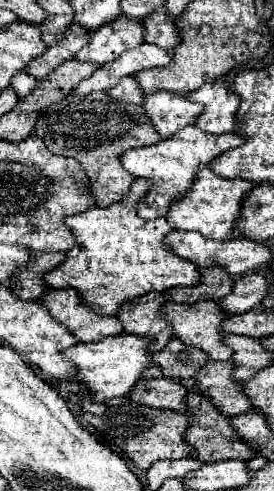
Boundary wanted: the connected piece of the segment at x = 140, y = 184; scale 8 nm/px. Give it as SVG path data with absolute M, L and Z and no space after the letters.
M136 179L126 197L116 205L106 209L92 207L68 217L66 225L76 233L76 245L66 253L66 261L60 267L44 275L44 281L54 289L76 289L84 303L100 315L118 315L124 303L130 303L150 291L198 285L202 279L200 267L176 257L176 253L172 253L172 249L164 243L172 231L166 217L148 220L136 215L136 209L148 195L150 187L152 183L148 179Z

